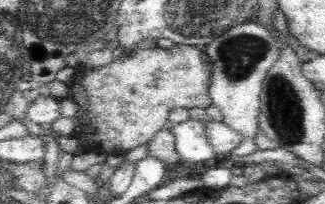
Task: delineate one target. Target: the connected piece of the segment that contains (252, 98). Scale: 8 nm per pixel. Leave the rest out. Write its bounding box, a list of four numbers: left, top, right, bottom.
[201,19,278,155]

